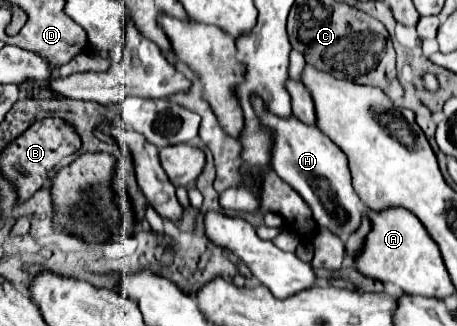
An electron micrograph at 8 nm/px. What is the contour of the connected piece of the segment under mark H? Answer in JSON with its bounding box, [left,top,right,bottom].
[255,100,365,242]

